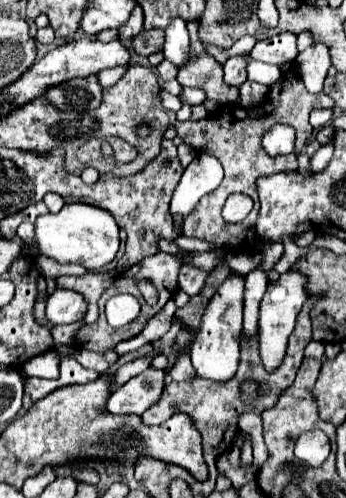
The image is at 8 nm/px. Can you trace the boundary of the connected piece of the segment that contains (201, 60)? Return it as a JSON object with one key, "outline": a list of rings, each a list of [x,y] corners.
{"outline":[[[189,52],[187,66],[179,66],[177,82],[181,86],[197,86],[205,90],[207,98],[219,104],[231,104],[239,98],[239,88],[231,88],[223,82],[223,66],[209,54]]]}

